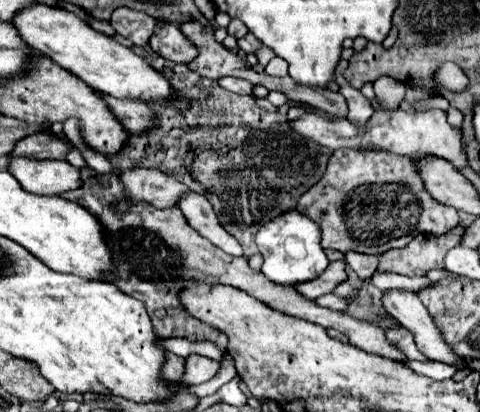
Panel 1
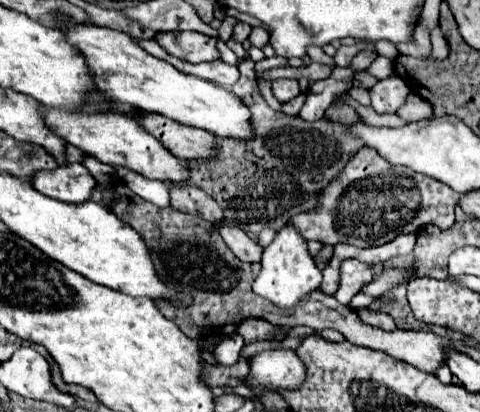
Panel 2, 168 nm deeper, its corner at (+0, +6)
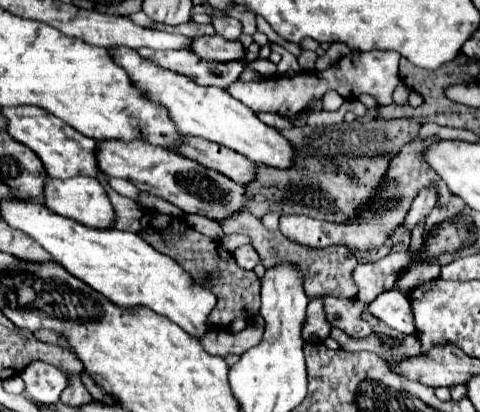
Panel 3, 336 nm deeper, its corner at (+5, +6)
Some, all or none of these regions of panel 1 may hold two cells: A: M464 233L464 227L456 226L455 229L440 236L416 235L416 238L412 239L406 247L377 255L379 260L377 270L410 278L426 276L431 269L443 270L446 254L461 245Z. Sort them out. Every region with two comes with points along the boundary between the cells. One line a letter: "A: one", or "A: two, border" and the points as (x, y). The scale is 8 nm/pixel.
A: one

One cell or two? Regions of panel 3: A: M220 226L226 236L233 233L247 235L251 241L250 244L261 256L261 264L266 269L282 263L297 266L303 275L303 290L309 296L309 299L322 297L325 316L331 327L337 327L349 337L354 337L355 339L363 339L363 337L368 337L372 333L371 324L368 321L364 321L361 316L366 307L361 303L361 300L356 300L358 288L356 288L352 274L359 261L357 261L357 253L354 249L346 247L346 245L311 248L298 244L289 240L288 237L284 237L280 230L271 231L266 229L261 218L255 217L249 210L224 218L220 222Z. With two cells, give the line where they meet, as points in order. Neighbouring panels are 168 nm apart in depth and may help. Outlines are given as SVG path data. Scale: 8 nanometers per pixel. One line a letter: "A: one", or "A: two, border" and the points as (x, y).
A: two, border (321, 296), (331, 295), (355, 298)

